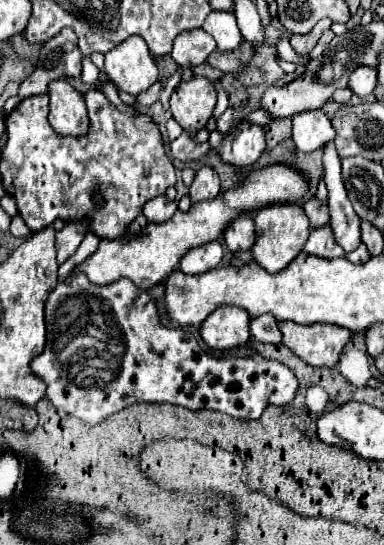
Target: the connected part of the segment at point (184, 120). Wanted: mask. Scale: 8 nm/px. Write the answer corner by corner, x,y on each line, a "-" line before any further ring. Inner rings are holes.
192,77
180,83
170,97
170,111
174,119
188,131
198,133
206,127
216,105
214,83
206,77

